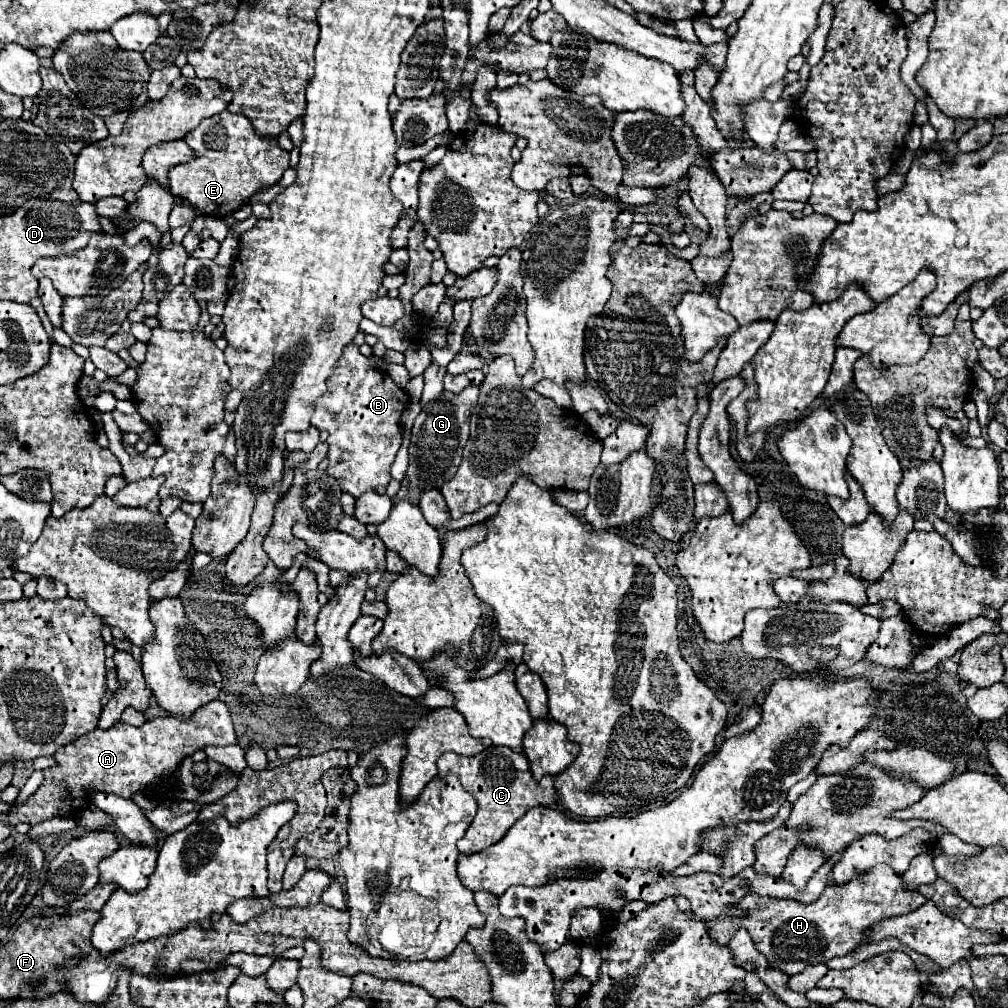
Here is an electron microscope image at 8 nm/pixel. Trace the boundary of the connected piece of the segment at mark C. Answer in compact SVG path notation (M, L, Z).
M489 747L473 757L463 757L453 751L445 753L437 761L439 775L457 775L463 779L465 789L473 789L473 797L477 797L477 813L465 833L465 837L457 843L459 853L471 855L477 851L483 851L485 847L497 843L511 825L523 817L531 807L547 807L555 801L555 789L553 789L553 777L543 777L541 781L535 781L531 777L529 761L525 755L519 755L517 751L509 747Z

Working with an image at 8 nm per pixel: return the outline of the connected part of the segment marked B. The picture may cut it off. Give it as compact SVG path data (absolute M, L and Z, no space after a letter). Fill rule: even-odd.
M351 341L335 365L335 373L327 379L327 393L313 403L311 423L329 433L329 467L327 471L339 481L341 489L359 497L367 489L385 493L391 481L391 465L401 447L401 413L410 398L395 385L387 373L373 367ZM355 365L357 381L339 381L339 367Z

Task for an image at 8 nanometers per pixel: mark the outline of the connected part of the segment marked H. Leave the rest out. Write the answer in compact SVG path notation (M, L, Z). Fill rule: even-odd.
M875 865L845 885L827 887L811 905L787 899L759 901L759 897L745 897L739 905L747 909L747 917L731 917L729 913L723 913L723 917L705 923L711 939L721 945L731 939L731 931L747 927L755 947L769 959L769 963L787 975L795 975L807 965L827 963L833 957L851 953L867 941L867 929L873 929L873 925L883 919L907 915L919 909L925 901L927 899L919 891L907 889L901 875L889 865Z

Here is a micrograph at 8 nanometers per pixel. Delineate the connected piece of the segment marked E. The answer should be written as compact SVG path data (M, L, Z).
M229 111L209 117L207 121L201 121L197 129L185 135L185 143L189 145L189 149L193 149L195 159L179 163L169 169L169 189L175 197L187 199L195 209L199 209L209 217L225 217L233 213L235 209L245 205L259 187L277 183L283 177L283 171L289 167L289 153L279 149L277 141L263 141L261 137L255 137L255 131L245 121L245 117L233 115Z

